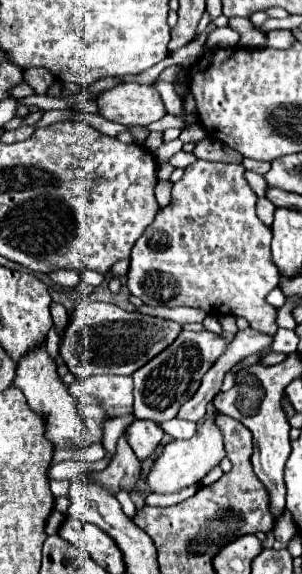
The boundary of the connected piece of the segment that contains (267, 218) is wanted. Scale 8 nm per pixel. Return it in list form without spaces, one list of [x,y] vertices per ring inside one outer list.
[[[257,199],[257,217],[265,225],[273,223],[273,213],[275,213],[275,205],[269,199]]]

